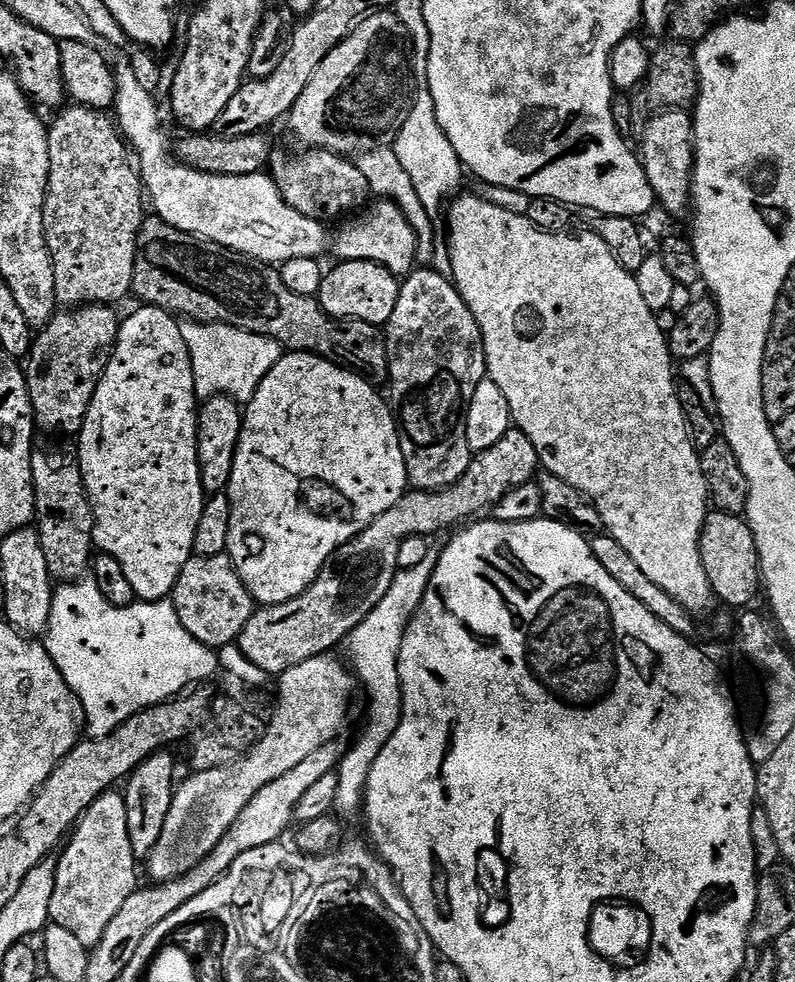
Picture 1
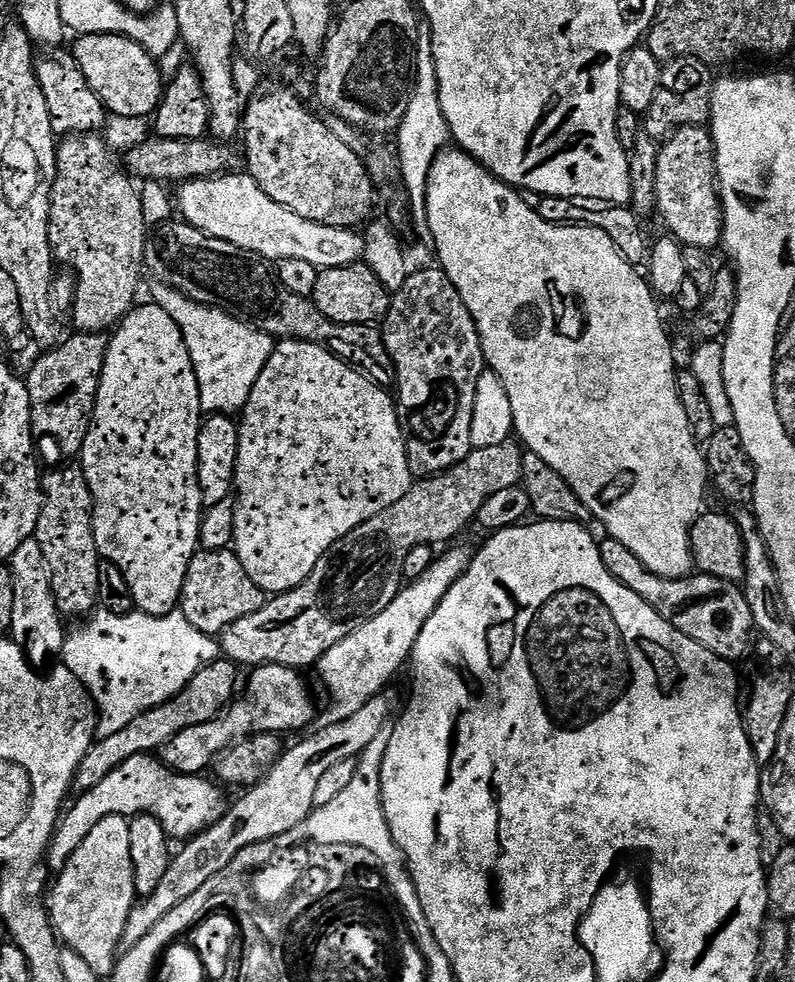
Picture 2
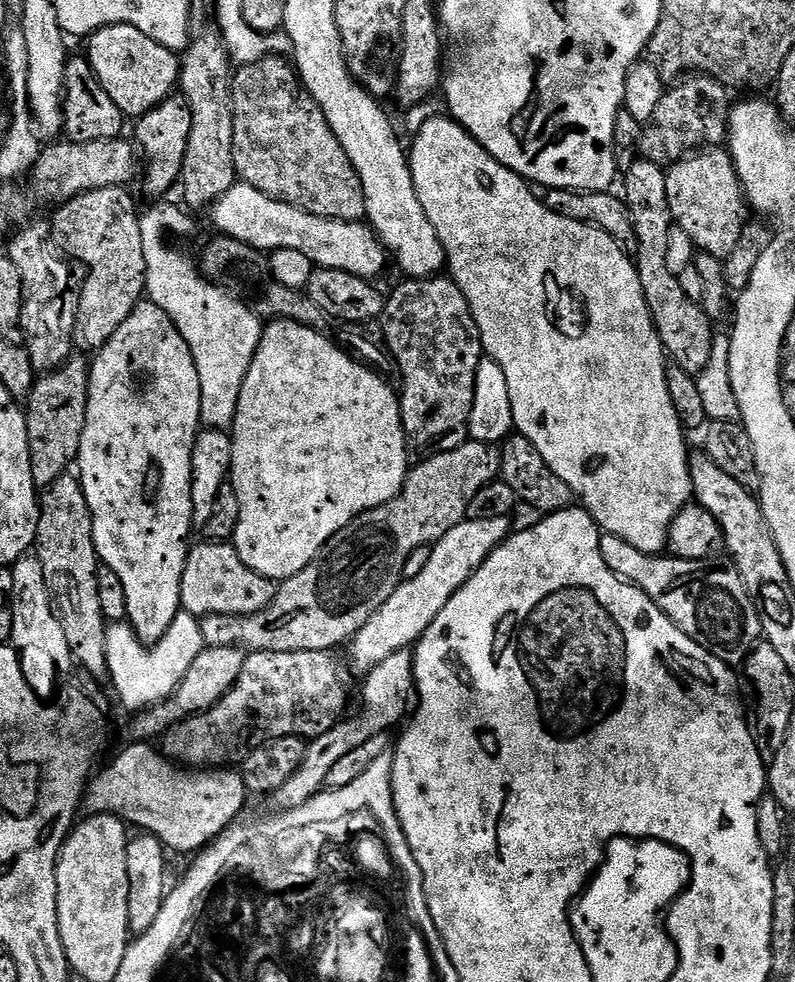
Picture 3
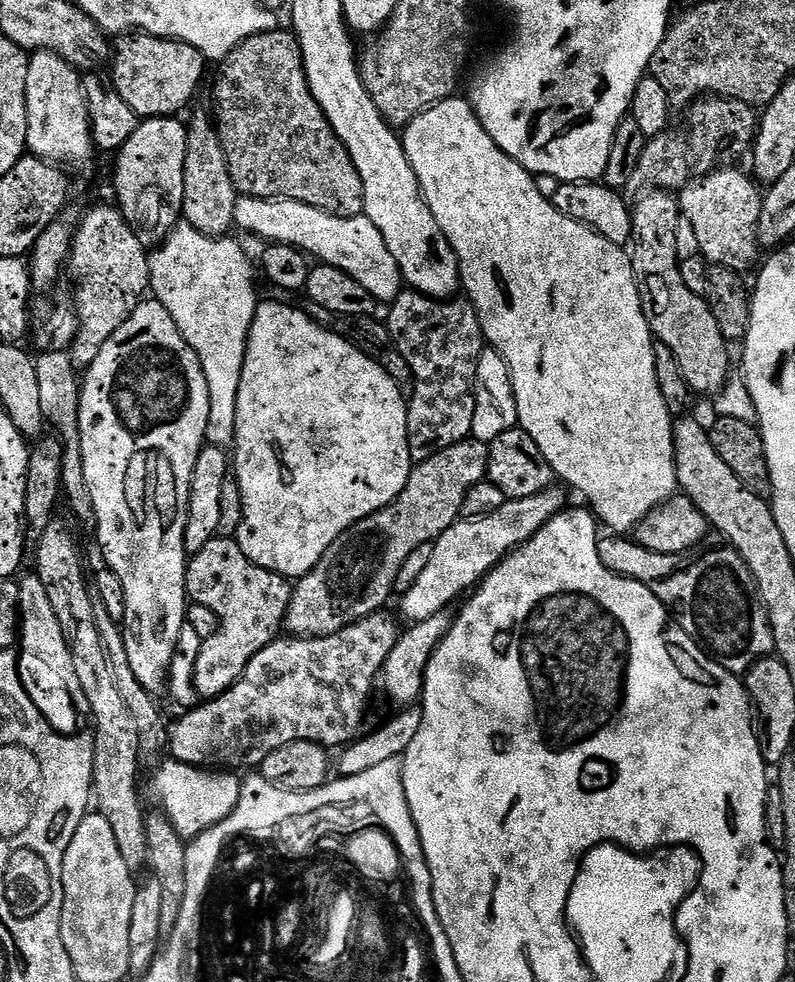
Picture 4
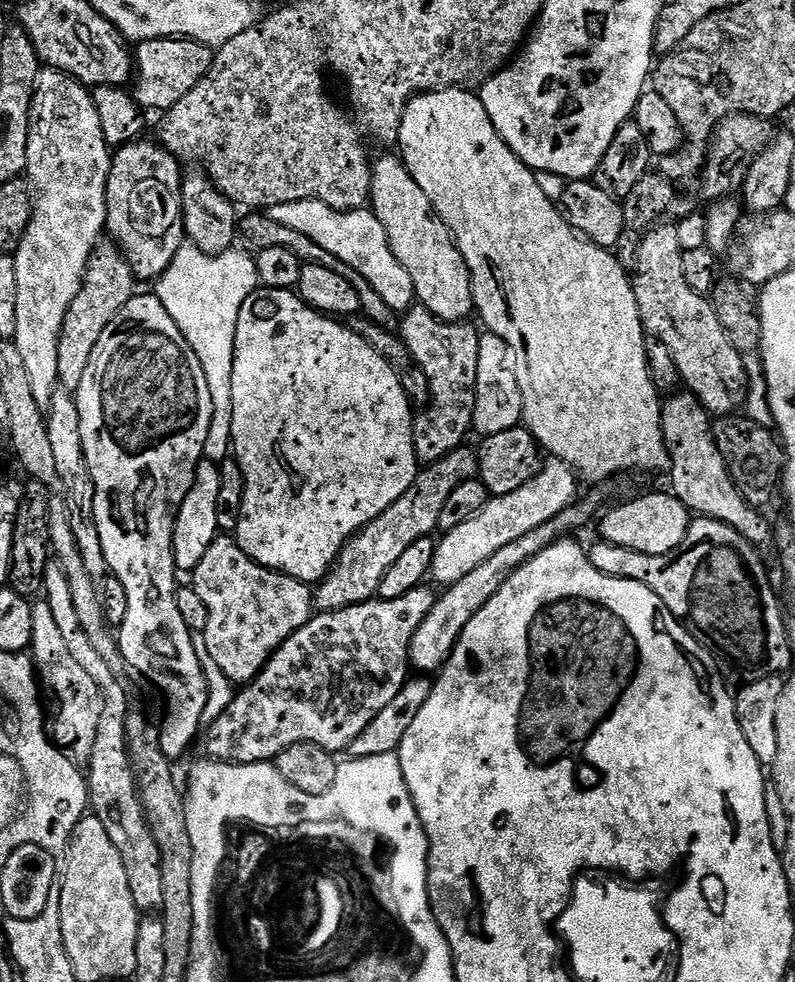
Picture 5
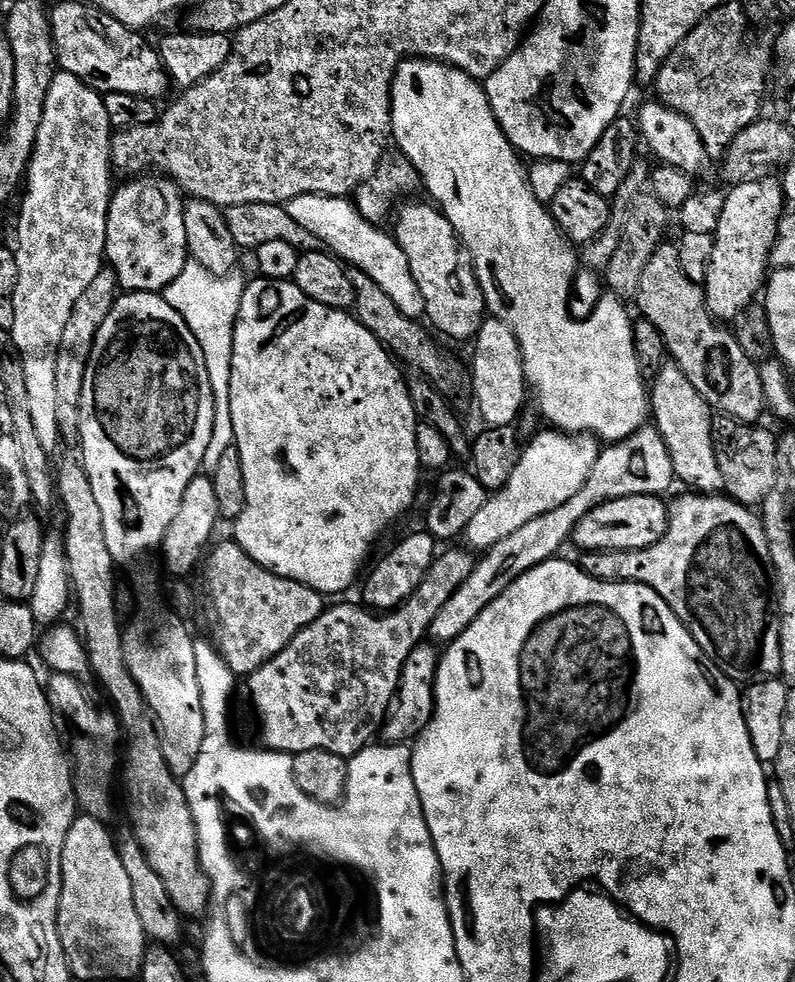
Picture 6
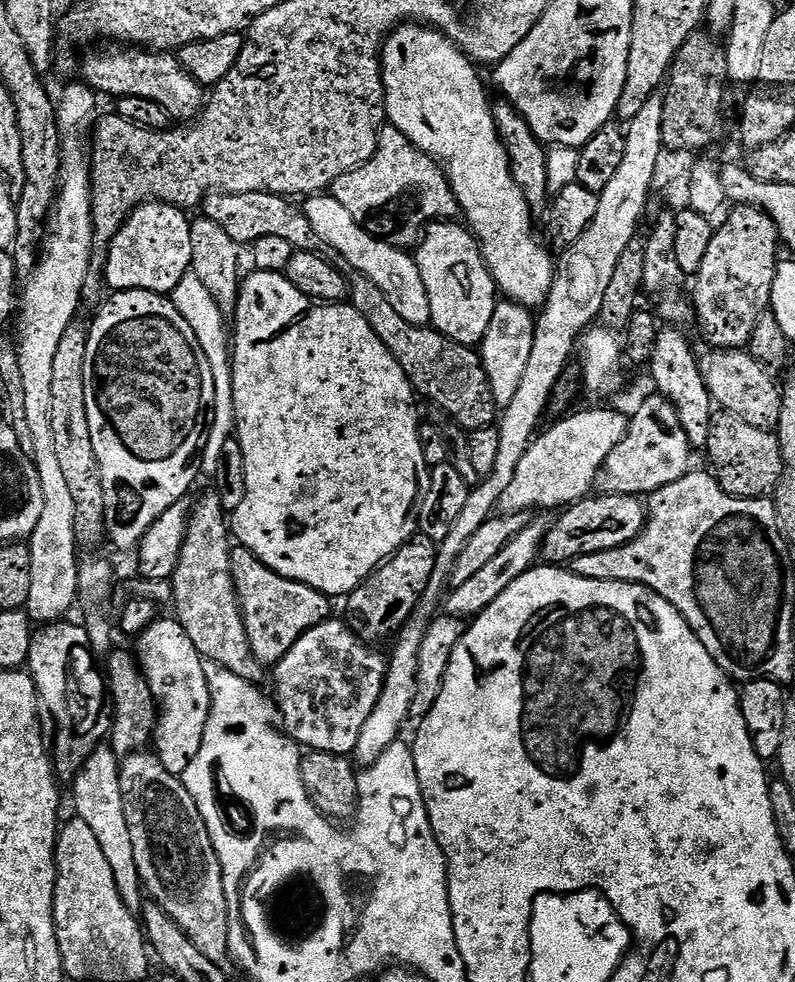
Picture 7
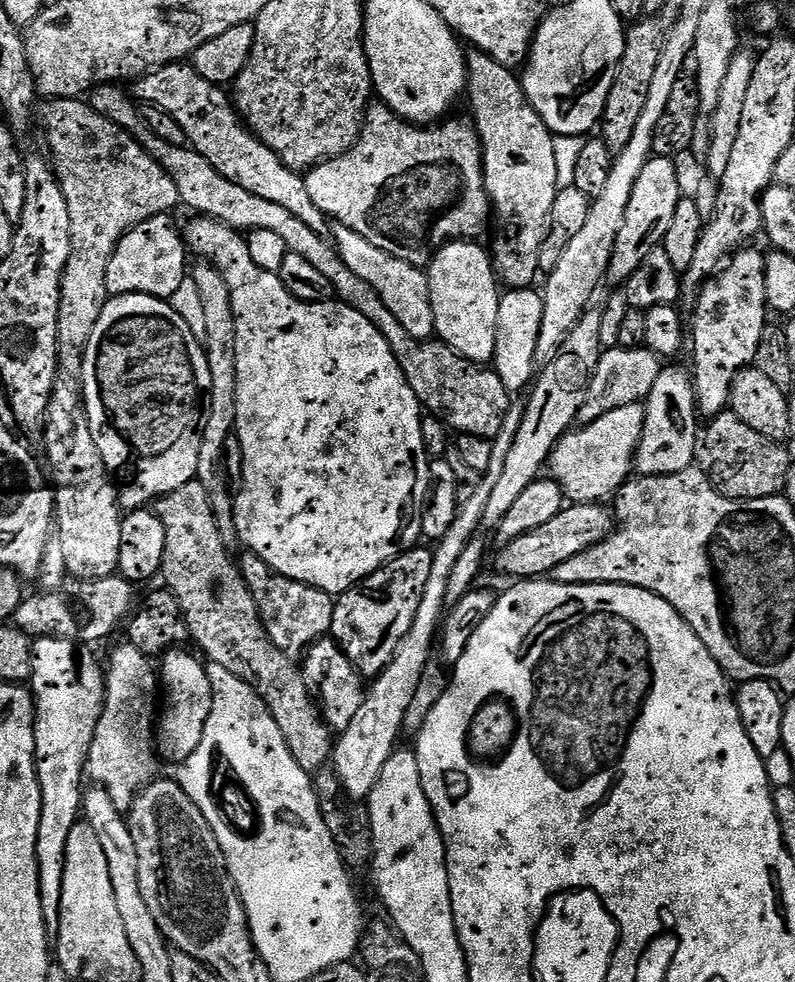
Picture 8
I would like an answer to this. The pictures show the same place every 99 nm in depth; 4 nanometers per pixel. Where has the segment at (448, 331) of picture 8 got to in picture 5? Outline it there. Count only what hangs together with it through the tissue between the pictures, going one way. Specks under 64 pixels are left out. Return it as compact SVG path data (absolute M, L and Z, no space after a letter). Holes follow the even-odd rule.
M399 155L384 156L372 164L370 208L386 230L394 258L402 262L402 270L406 270L414 281L416 298L422 307L446 322L458 324L467 321L476 307L470 270L458 250L452 231L434 210L422 186L414 182Z

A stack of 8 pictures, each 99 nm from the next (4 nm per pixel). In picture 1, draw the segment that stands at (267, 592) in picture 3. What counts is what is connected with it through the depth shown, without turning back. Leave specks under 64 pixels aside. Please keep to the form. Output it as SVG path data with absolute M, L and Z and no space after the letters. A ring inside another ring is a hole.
M198 556L186 562L170 597L182 626L198 642L219 650L239 641L246 622L250 622L254 601L234 566L231 556Z

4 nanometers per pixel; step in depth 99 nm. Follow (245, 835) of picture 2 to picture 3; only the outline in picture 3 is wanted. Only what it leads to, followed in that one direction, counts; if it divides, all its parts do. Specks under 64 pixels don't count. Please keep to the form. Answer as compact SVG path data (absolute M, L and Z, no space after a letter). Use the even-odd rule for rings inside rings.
M403 648L390 654L390 658L378 662L367 672L363 677L364 689L360 692L360 700L364 705L353 716L345 715L339 724L309 743L302 767L296 771L294 778L290 778L290 782L286 782L286 786L274 793L277 806L284 808L280 810L291 810L310 802L310 798L317 796L325 787L326 774L330 774L331 768L346 754L350 754L350 750L358 750L366 742L370 742L370 738L392 730L400 719L403 721L409 715L410 701L414 696L413 659L413 649Z

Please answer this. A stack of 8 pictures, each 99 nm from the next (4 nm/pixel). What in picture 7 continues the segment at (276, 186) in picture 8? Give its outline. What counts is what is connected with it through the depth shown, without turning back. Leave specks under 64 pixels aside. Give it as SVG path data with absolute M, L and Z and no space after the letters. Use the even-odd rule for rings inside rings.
M108 46L105 52L96 52L84 60L83 83L93 92L119 98L150 98L158 102L176 122L191 122L199 117L205 103L205 89L189 74L175 55L153 52L139 46Z

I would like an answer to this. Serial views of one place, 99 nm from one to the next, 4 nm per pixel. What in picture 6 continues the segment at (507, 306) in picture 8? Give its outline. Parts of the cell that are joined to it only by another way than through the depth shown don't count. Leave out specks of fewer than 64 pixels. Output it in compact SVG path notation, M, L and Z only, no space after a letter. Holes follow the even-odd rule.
M495 318L485 319L484 325L474 338L476 349L470 359L472 377L471 395L476 395L476 408L480 411L483 422L489 428L510 428L519 421L525 411L524 399L529 399L530 389L524 378L522 350L518 338L506 322Z

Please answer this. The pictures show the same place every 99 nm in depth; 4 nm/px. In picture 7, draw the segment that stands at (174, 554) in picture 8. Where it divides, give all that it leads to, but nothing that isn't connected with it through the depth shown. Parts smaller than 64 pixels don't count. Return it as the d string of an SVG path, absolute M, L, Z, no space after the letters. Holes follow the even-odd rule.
M208 490L190 508L188 533L171 579L174 590L172 604L176 608L174 616L182 630L186 630L186 638L194 642L194 650L198 650L201 658L230 669L238 674L238 678L260 682L263 676L265 679L266 668L252 657L250 650L250 638L246 634L230 566L233 547L229 517L222 502L218 502L216 491Z

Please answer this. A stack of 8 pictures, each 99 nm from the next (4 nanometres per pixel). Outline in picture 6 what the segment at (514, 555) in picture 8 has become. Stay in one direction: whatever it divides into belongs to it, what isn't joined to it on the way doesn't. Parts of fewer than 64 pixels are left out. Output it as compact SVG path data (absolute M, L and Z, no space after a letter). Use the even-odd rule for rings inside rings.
M627 496L606 502L572 531L571 543L577 544L581 553L590 552L633 552L639 548L649 548L664 537L668 529L668 504L660 496Z

